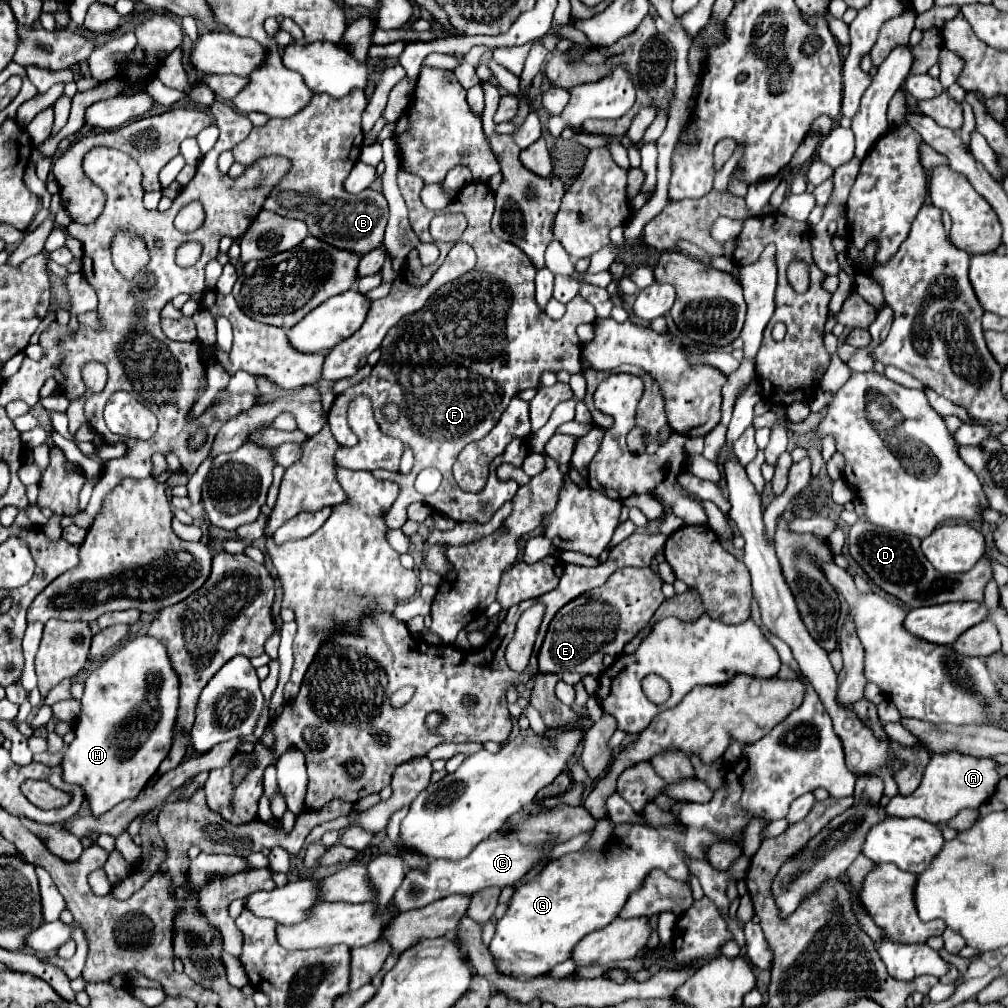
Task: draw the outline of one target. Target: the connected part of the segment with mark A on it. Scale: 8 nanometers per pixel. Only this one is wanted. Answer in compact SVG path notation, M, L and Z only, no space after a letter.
M957 752L949 754L931 754L931 762L923 774L921 786L909 794L909 796L895 796L887 804L887 814L897 818L923 818L927 822L947 822L959 814L963 808L977 810L981 804L985 804L993 794L995 786L999 782L999 776L995 772L997 762L991 758L971 758L971 756L959 756Z

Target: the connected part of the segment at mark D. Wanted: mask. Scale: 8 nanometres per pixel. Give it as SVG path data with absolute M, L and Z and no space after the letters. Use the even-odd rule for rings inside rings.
M855 498L855 512L859 514L859 520L849 530L849 556L861 564L861 568L867 572L867 576L885 592L905 602L909 608L919 606L933 606L933 604L945 604L945 602L963 602L963 600L977 600L983 602L985 586L993 578L991 560L983 556L969 572L961 574L941 574L933 570L929 560L921 552L921 540L907 534L897 534L885 528L879 528L867 520L863 520L865 504Z

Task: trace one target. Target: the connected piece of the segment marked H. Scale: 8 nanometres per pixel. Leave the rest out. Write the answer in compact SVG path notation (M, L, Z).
M149 634L129 640L91 672L85 682L81 704L81 714L75 720L75 740L69 744L61 768L65 782L79 784L85 790L93 816L101 816L119 802L135 798L155 776L159 764L171 750L179 710L179 678L169 662L165 642Z

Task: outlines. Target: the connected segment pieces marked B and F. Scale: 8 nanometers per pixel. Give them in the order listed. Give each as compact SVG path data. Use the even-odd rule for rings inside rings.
M315 94L309 108L301 114L293 118L269 118L265 126L255 126L251 134L233 148L235 160L243 166L251 166L257 158L271 155L289 158L293 168L265 200L265 210L303 220L315 238L357 254L367 254L373 246L383 242L389 220L387 200L381 192L363 190L361 194L351 194L343 186L361 152L361 114L365 108L365 94L353 94L353 98L345 98L345 102L329 98L329 94Z
M471 182L469 186L465 186L455 202L449 206L451 212L461 212L465 214L465 218L469 220L469 226L465 230L465 234L461 236L463 242L471 244L473 250L477 252L477 266L467 274L467 290L465 288L451 288L445 286L445 300L437 302L437 300L429 300L427 310L419 312L419 314L409 314L405 316L397 326L393 326L389 330L389 334L385 336L383 344L381 344L381 360L373 366L373 372L369 378L365 378L363 382L359 382L357 386L345 390L343 394L339 394L335 398L333 408L329 410L329 426L331 432L335 436L335 440L341 446L355 446L357 444L357 436L353 434L353 430L349 428L347 420L345 420L345 412L349 402L359 396L365 394L371 398L373 404L373 414L375 420L379 424L379 428L393 438L399 438L401 442L405 442L407 446L413 448L415 452L415 464L410 475L400 475L399 472L389 472L389 470L375 470L373 476L379 480L393 480L400 486L399 500L395 506L391 506L391 510L385 516L385 522L389 528L401 528L407 520L407 506L413 502L423 502L429 508L433 508L439 514L445 514L447 518L455 520L455 522L477 522L477 524L485 524L493 518L493 514L499 510L499 506L507 500L511 500L517 492L517 482L509 480L507 482L507 490L503 490L503 482L497 480L495 474L491 474L489 478L489 486L485 488L485 492L481 492L481 502L477 498L477 494L471 492L463 492L459 490L455 478L453 478L453 464L457 454L473 440L481 440L485 434L491 432L491 428L495 426L495 422L499 420L499 416L505 412L507 402L519 394L525 388L533 389L540 385L541 370L565 370L570 375L581 372L581 355L582 344L575 334L575 328L579 324L593 324L597 314L595 308L583 300L581 296L573 298L573 302L567 304L567 312L561 320L551 320L547 314L541 314L537 310L535 304L535 266L529 262L529 258L525 258L525 254L521 254L521 250L517 250L517 246L499 240L493 232L491 232L491 216L493 216L493 192L489 190L487 184L483 182ZM377 378L387 380L389 382L389 390L379 390L377 388ZM385 402L399 402L401 404L401 418L395 424L385 422L385 418L381 418L381 406ZM433 466L441 472L443 482L439 486L439 490L431 496L423 496L417 494L415 490L415 480L417 474L427 468Z

